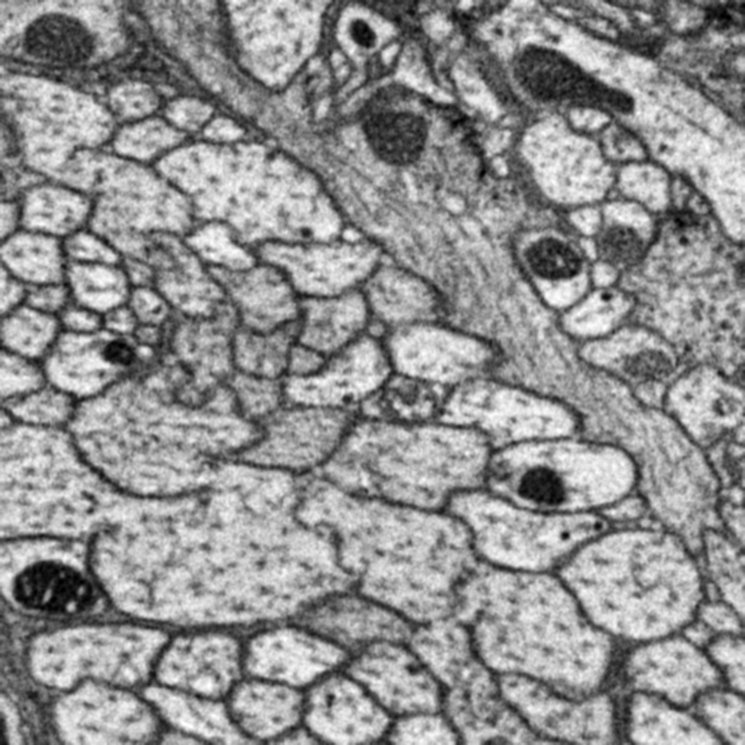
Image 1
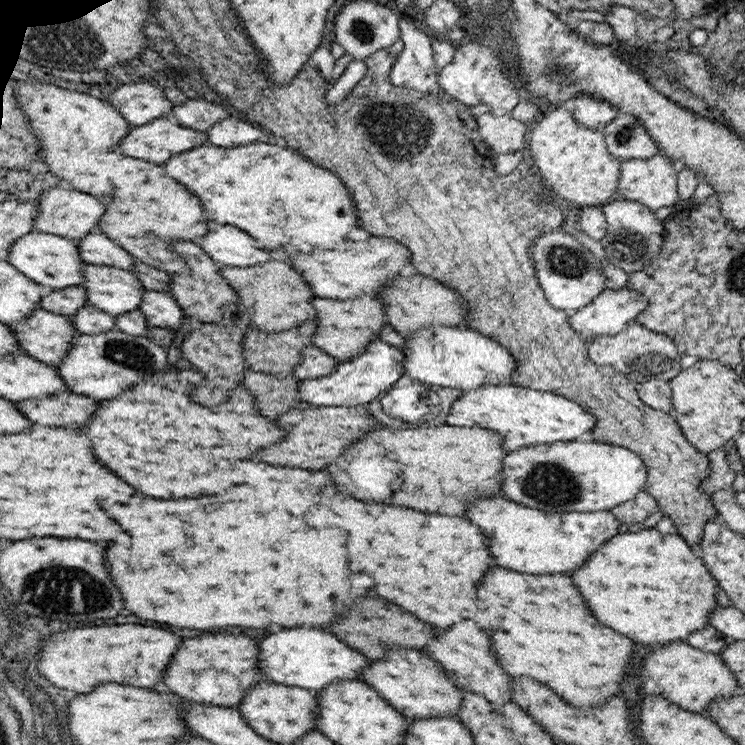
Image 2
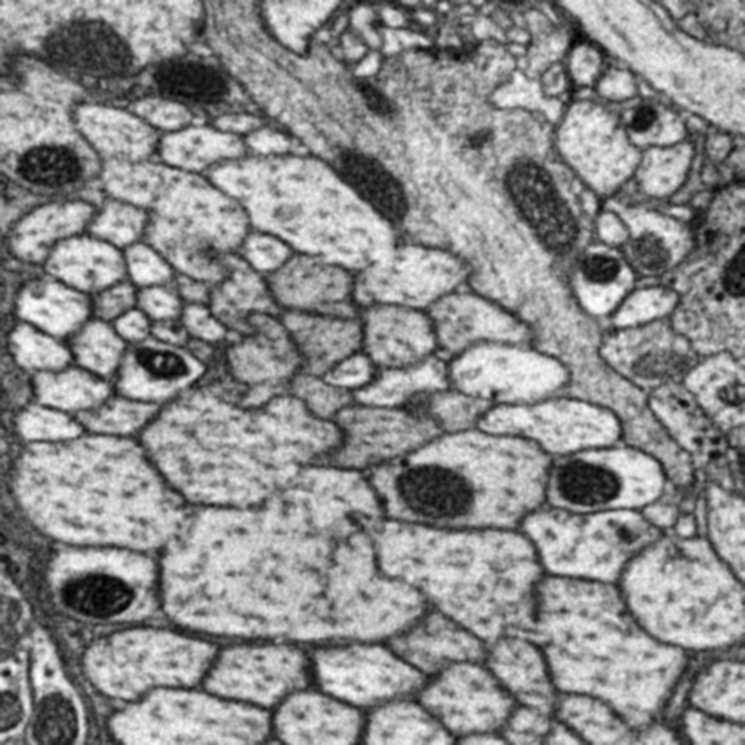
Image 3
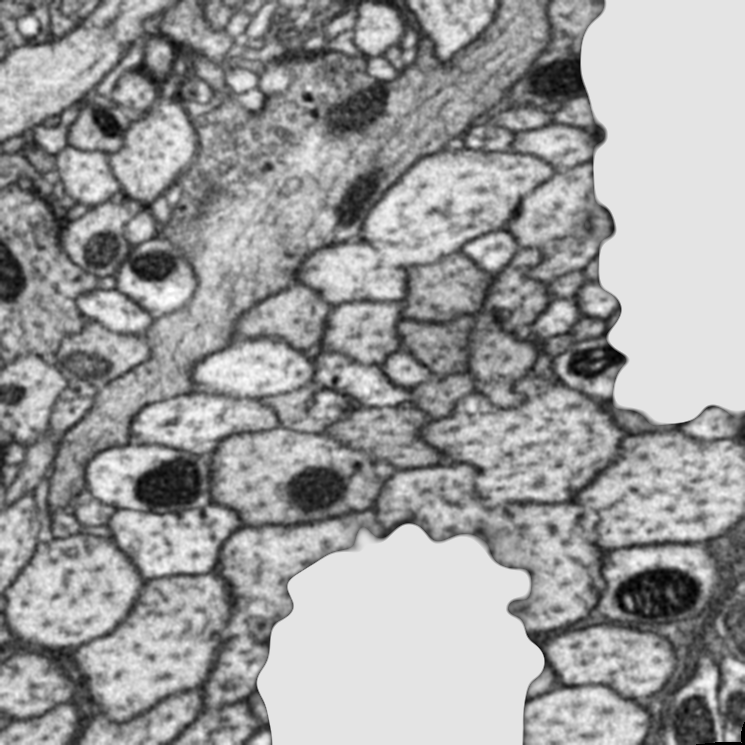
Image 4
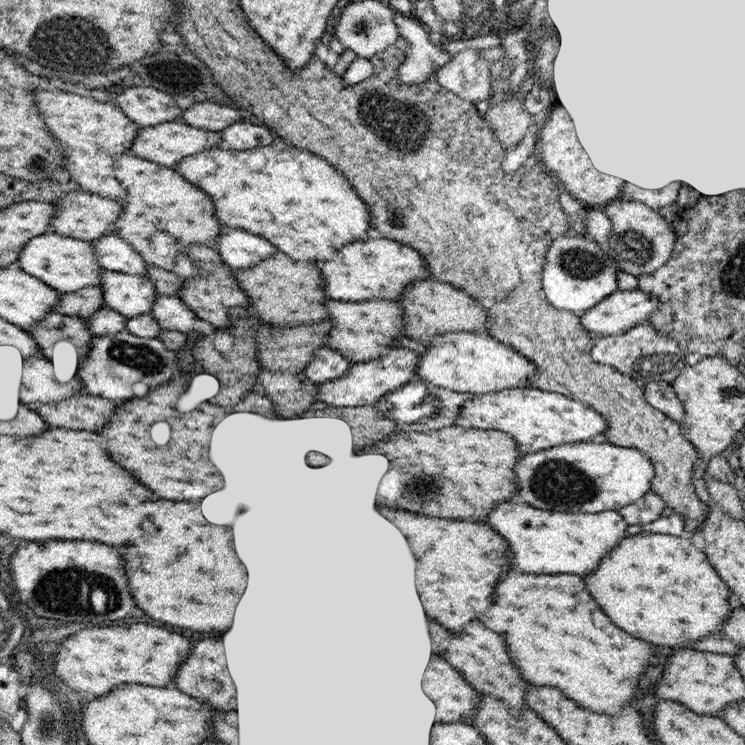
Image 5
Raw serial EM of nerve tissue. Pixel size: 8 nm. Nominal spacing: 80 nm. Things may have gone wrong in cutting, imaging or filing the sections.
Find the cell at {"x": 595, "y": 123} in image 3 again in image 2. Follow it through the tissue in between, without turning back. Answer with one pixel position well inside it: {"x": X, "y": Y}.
{"x": 575, "y": 163}

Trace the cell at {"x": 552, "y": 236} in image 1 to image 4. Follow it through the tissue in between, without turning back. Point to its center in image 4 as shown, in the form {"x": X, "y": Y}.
{"x": 157, "y": 277}

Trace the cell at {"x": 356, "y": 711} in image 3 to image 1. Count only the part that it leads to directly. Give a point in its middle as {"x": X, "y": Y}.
{"x": 268, "y": 711}

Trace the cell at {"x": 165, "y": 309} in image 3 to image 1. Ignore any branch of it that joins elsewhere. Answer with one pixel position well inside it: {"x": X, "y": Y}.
{"x": 103, "y": 288}

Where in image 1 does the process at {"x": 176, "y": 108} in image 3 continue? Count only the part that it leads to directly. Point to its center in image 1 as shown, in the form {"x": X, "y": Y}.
{"x": 133, "y": 101}

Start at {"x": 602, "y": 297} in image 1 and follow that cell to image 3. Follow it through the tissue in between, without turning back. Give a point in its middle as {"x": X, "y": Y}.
{"x": 645, "y": 306}

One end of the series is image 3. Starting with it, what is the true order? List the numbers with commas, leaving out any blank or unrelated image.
3, 4, 5, 2, 1

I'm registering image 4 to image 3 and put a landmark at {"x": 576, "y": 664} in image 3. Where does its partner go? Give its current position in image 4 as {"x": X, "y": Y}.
{"x": 168, "y": 664}

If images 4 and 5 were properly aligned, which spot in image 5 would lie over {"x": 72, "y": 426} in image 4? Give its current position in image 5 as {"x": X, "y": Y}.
{"x": 672, "y": 426}

